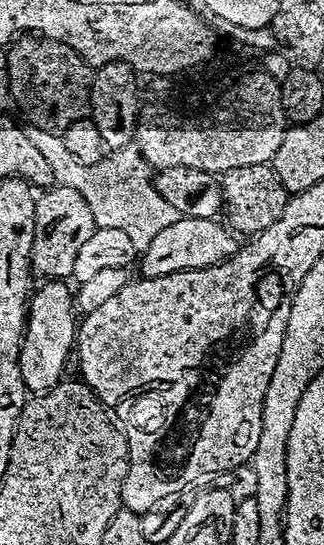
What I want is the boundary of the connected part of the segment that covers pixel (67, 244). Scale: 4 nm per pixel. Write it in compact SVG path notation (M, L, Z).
M55 184L44 188L35 197L35 229L33 230L33 254L31 270L39 278L67 278L71 276L73 262L81 246L88 238L93 238L96 227L93 214L85 198L73 186Z

